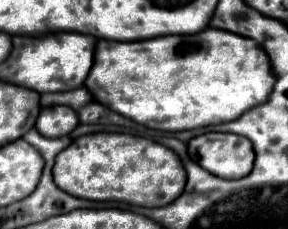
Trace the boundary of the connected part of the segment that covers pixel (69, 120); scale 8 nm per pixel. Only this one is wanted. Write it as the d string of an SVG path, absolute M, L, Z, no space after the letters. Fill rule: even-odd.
M64 106L42 108L42 112L36 120L36 130L48 138L66 136L76 126L78 126L78 114L72 112L72 108L64 108Z

